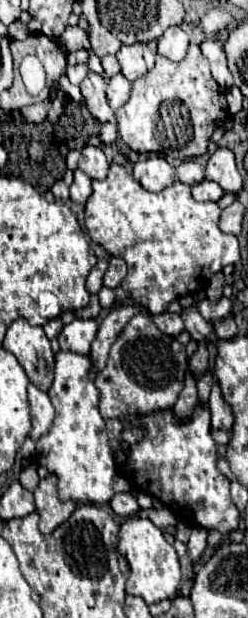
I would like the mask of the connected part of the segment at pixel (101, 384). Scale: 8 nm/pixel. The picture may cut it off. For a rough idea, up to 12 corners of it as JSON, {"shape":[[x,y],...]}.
{"shape":[[134,315],[96,373],[102,417],[174,407],[188,357]]}

